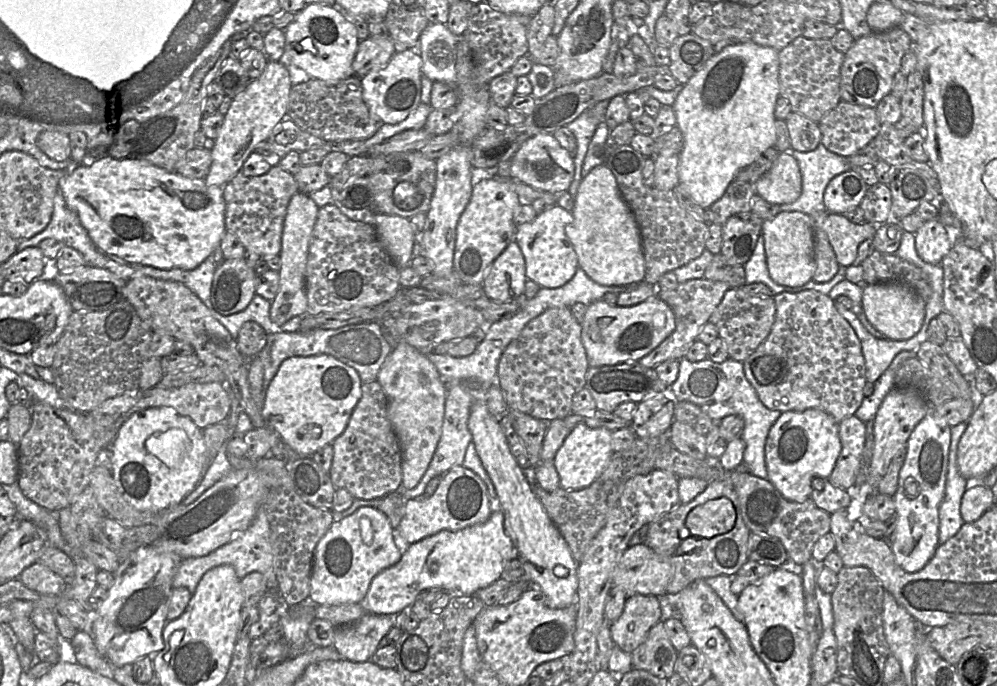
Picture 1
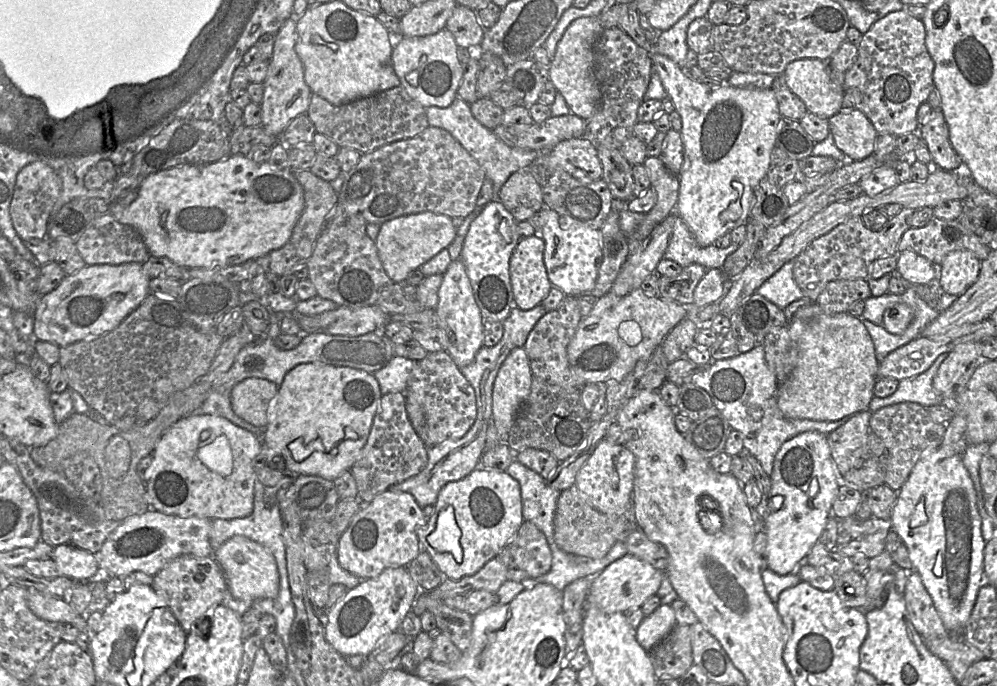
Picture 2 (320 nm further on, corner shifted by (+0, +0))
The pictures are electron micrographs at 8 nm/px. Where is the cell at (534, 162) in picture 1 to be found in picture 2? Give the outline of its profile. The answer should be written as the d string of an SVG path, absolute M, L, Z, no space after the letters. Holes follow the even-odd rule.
M586 138L563 140L544 153L553 166L559 166L577 179L592 182L602 178L603 169L596 146Z

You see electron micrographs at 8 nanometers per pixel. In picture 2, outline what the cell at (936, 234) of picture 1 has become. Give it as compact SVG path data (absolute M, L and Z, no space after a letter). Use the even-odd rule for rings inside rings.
M971 251L948 253L939 267L939 281L945 293L960 296L978 279L981 262Z

